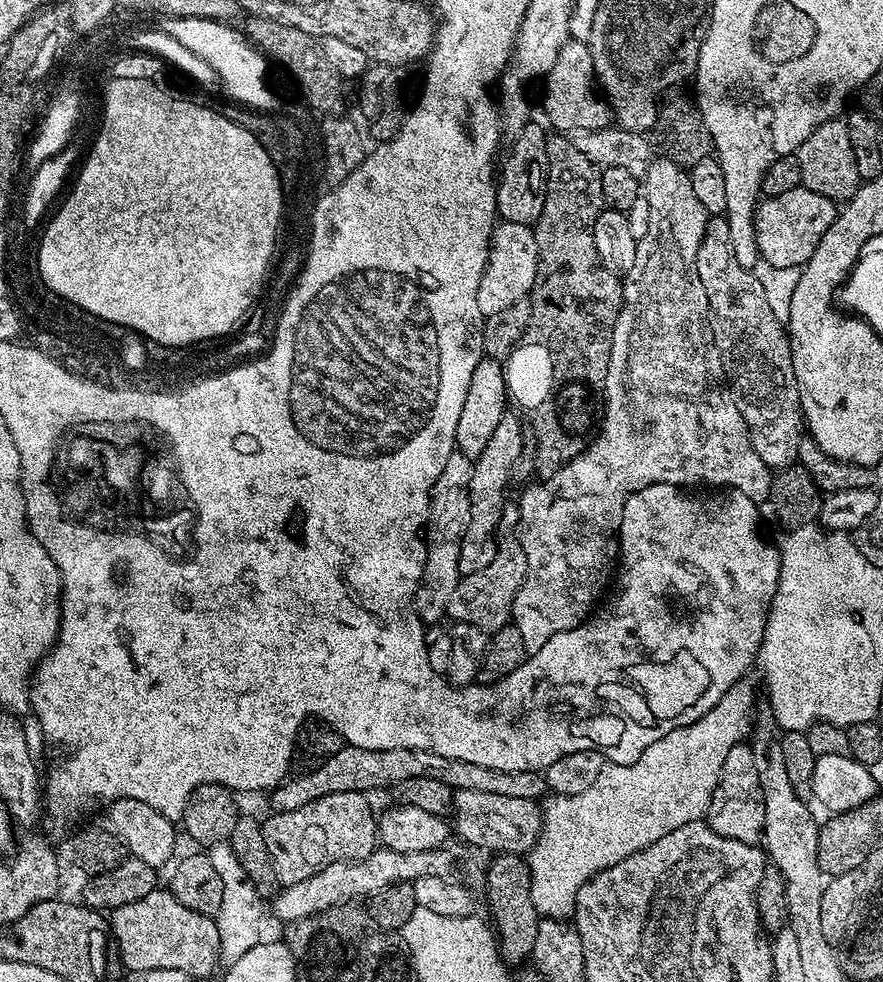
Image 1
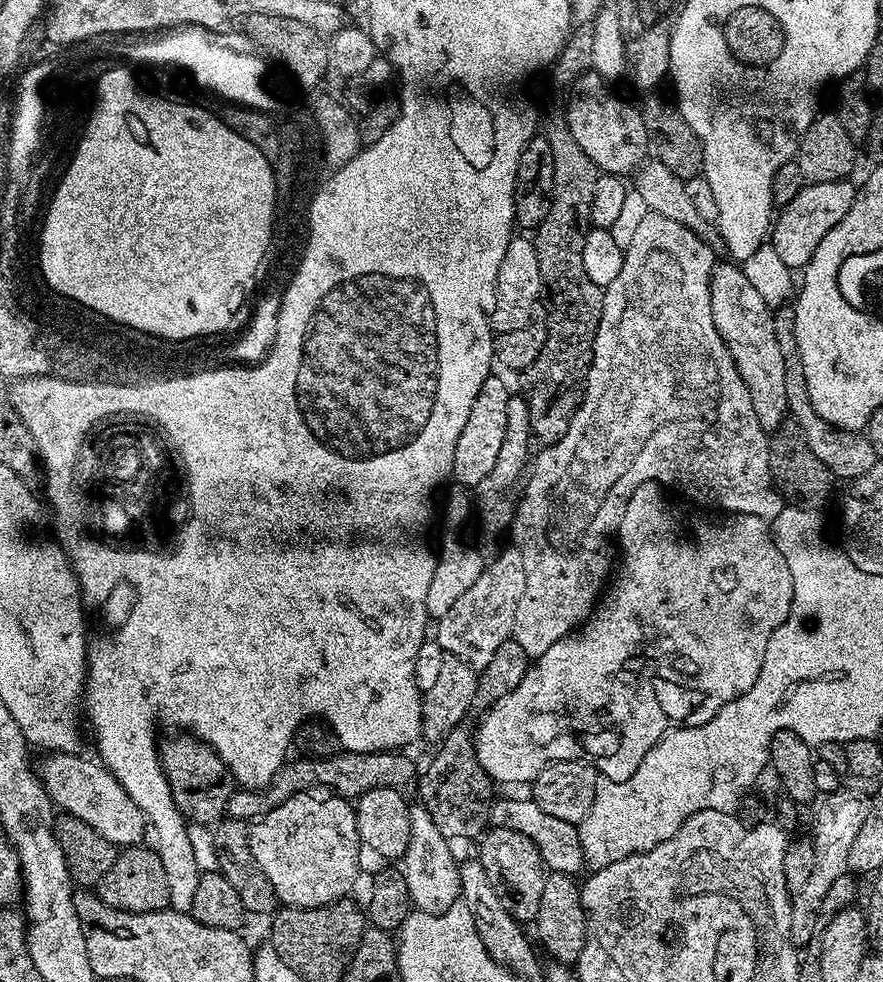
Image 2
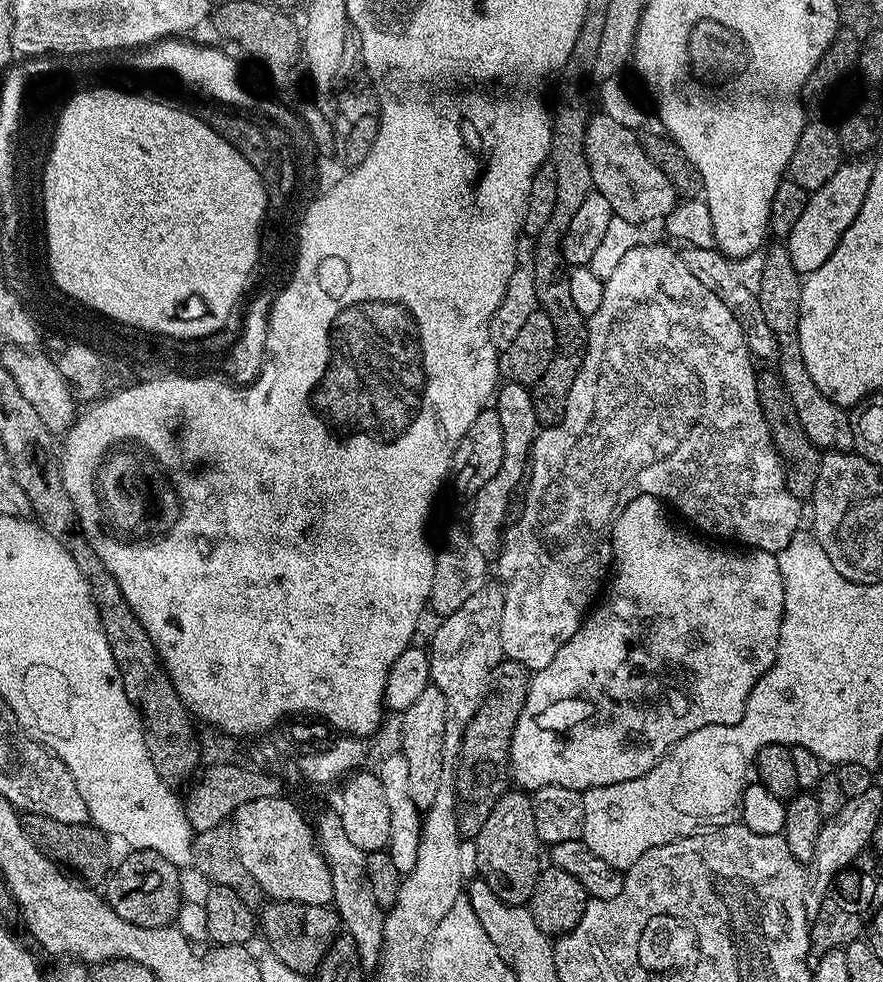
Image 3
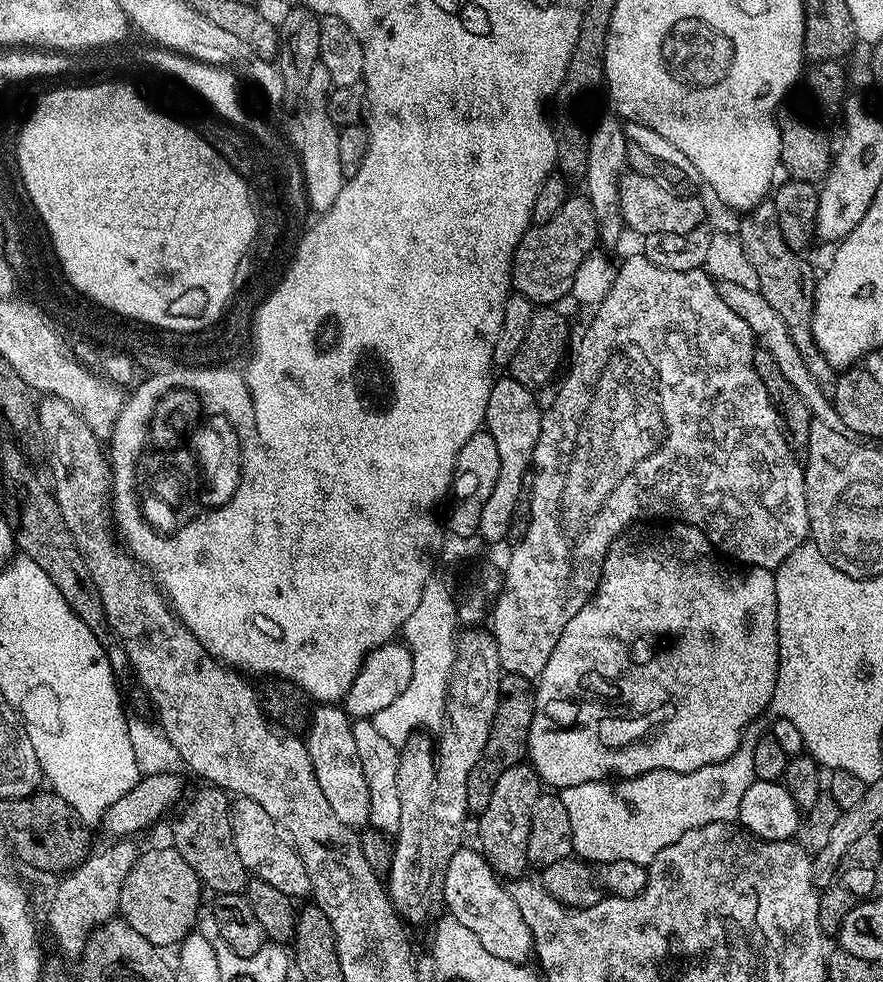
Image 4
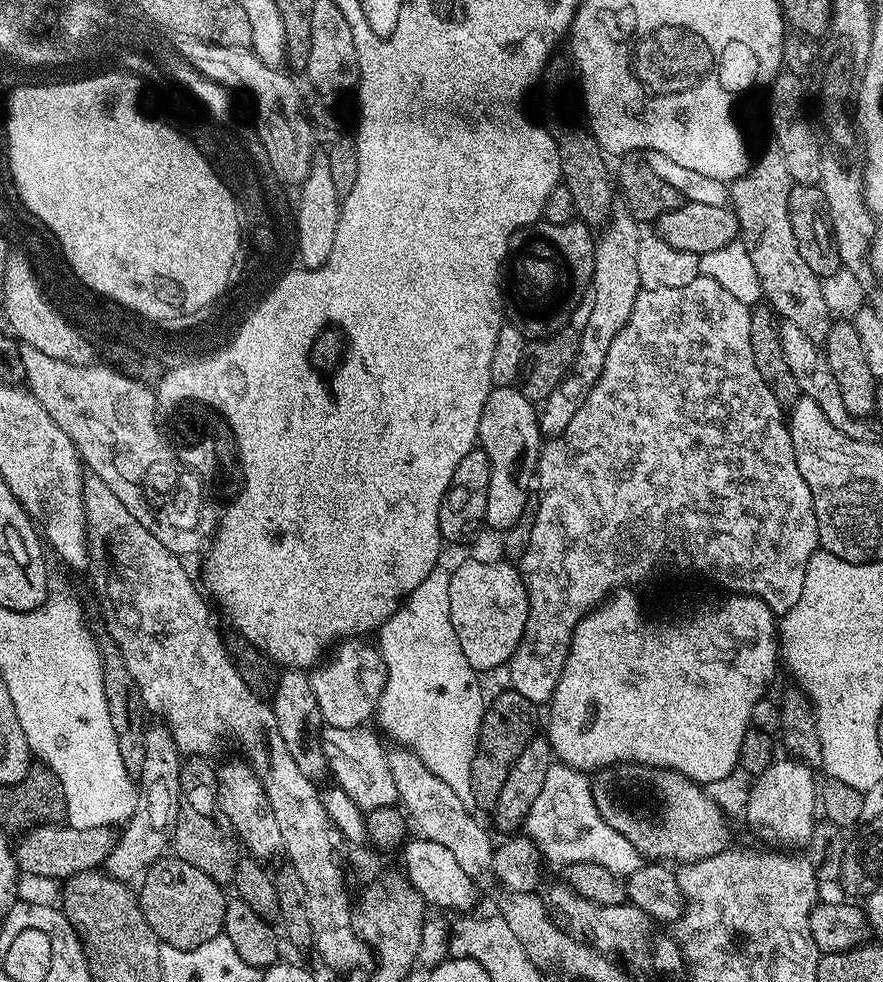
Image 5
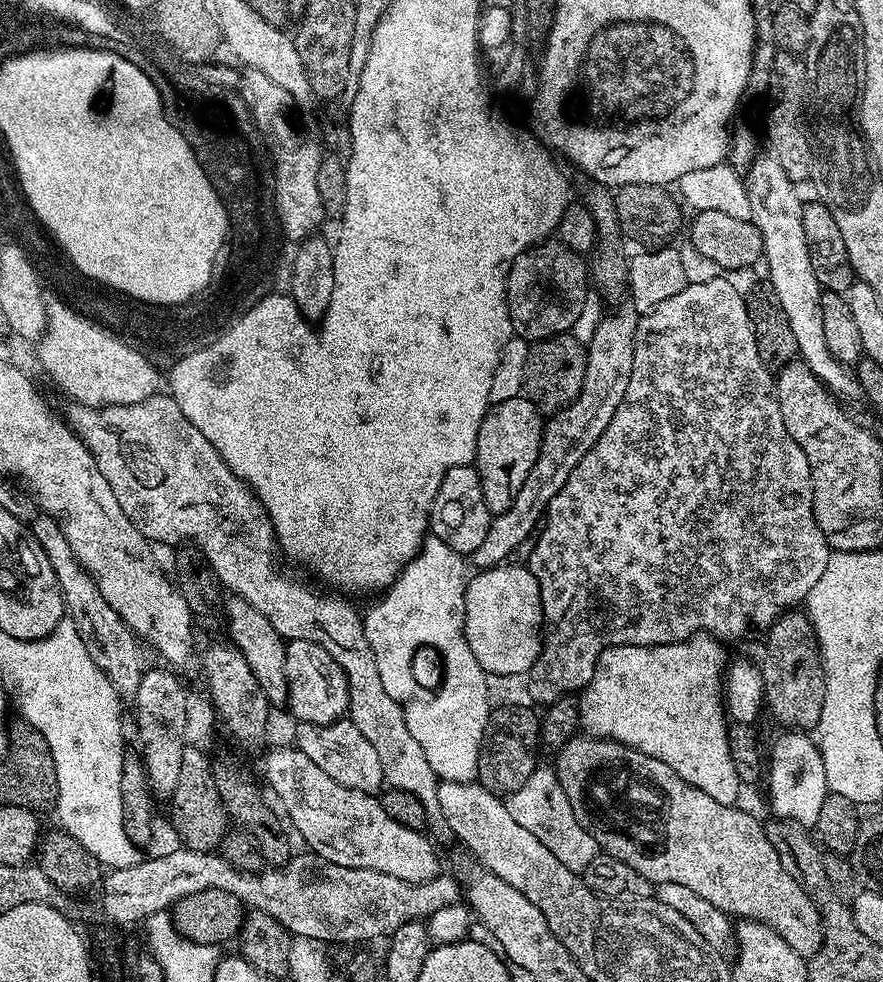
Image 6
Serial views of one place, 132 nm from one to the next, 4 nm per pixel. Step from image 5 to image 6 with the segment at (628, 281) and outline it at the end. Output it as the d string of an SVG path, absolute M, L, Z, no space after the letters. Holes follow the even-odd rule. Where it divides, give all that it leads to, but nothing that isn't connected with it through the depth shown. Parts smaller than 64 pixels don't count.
M620 302L613 308L616 309L609 316L608 313L601 315L596 329L592 332L590 342L586 345L588 350L586 378L582 378L582 390L578 398L574 403L567 404L559 412L547 417L538 458L530 474L526 474L526 482L522 482L522 490L518 490L518 498L514 498L510 510L493 515L482 546L478 546L478 550L471 553L471 563L473 560L477 569L493 568L496 564L505 563L511 557L508 555L528 535L531 537L537 531L554 494L562 490L574 466L595 446L598 438L606 430L606 426L610 426L610 418L614 418L626 394L626 386L630 386L630 370L634 370L636 328L640 325L640 316L632 303Z

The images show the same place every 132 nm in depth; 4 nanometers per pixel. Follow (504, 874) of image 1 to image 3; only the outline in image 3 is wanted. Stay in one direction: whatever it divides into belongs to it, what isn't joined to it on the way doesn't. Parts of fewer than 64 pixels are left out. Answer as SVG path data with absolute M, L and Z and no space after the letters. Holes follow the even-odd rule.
M509 790L500 796L494 810L490 810L490 818L486 818L482 830L478 830L474 844L479 875L490 886L490 890L494 890L502 902L527 905L534 894L534 882L538 882L542 867L542 845L534 826L531 795L523 790Z

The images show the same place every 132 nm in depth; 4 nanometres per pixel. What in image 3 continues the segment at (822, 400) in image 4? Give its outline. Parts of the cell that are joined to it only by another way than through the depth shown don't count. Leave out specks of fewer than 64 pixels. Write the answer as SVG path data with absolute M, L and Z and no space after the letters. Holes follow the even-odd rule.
M689 247L687 251L684 261L690 270L690 274L694 274L694 278L698 278L698 282L702 282L702 286L706 286L706 290L714 293L728 307L730 314L734 314L734 318L742 326L744 339L748 341L749 353L757 361L775 361L778 354L776 336L770 331L770 326L766 326L766 314L762 314L759 295L748 287L743 275L738 271L737 265L735 268L732 265L735 263L715 247Z

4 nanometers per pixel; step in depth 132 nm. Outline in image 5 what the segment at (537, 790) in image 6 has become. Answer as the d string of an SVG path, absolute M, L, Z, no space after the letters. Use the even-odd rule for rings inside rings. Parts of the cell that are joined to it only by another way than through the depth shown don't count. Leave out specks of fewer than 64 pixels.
M553 763L546 774L542 791L538 798L534 798L534 806L530 806L526 832L537 844L543 859L553 860L559 866L598 862L598 866L606 866L606 870L615 876L627 878L642 863L639 850L630 846L630 842L626 842L626 838L622 838L622 834L602 818L592 797L589 777L569 764Z

